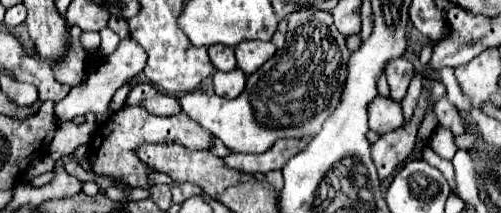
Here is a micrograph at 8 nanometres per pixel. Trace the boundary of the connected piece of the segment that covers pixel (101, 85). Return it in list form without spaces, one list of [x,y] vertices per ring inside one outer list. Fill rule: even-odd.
[[[131,36],[123,38],[119,42],[117,50],[111,56],[107,56],[105,62],[101,62],[97,66],[95,72],[93,72],[93,68],[89,70],[85,84],[71,88],[71,92],[61,102],[55,104],[55,114],[57,114],[59,122],[73,120],[75,116],[81,116],[81,114],[87,114],[87,112],[95,114],[95,120],[97,122],[105,120],[107,118],[107,112],[109,112],[109,102],[111,102],[113,94],[117,92],[117,88],[123,86],[127,80],[131,80],[135,74],[139,74],[145,68],[145,62],[147,62],[147,56],[145,56],[145,50],[141,48],[141,44],[137,44],[137,40],[133,40]]]

